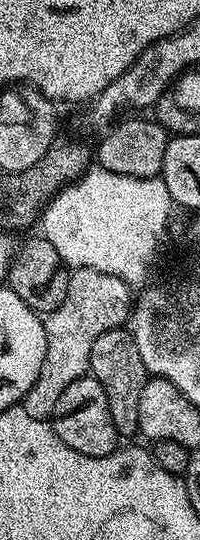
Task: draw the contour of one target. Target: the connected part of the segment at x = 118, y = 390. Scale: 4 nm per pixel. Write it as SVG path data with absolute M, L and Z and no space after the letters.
M123 327L110 329L97 335L97 343L93 343L91 352L90 376L96 377L105 387L105 399L109 399L109 415L113 415L113 427L117 427L120 438L136 436L139 433L139 408L141 390L148 379L145 363L141 363L141 355L137 351L137 343L133 335Z

